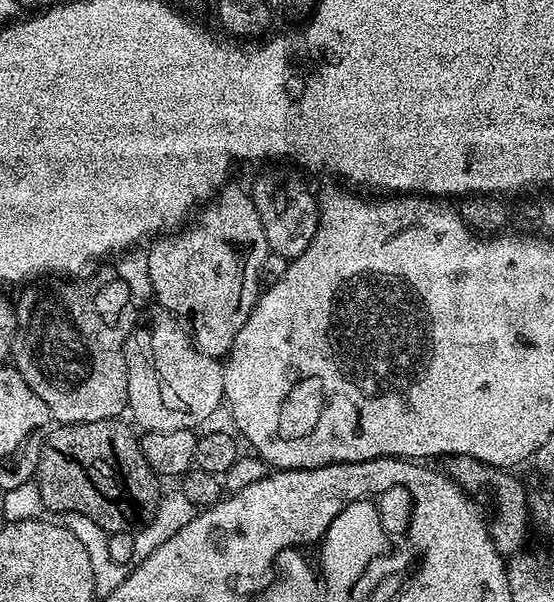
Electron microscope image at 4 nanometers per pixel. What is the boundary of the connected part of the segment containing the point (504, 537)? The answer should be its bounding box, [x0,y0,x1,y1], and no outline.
[447,454,531,552]

